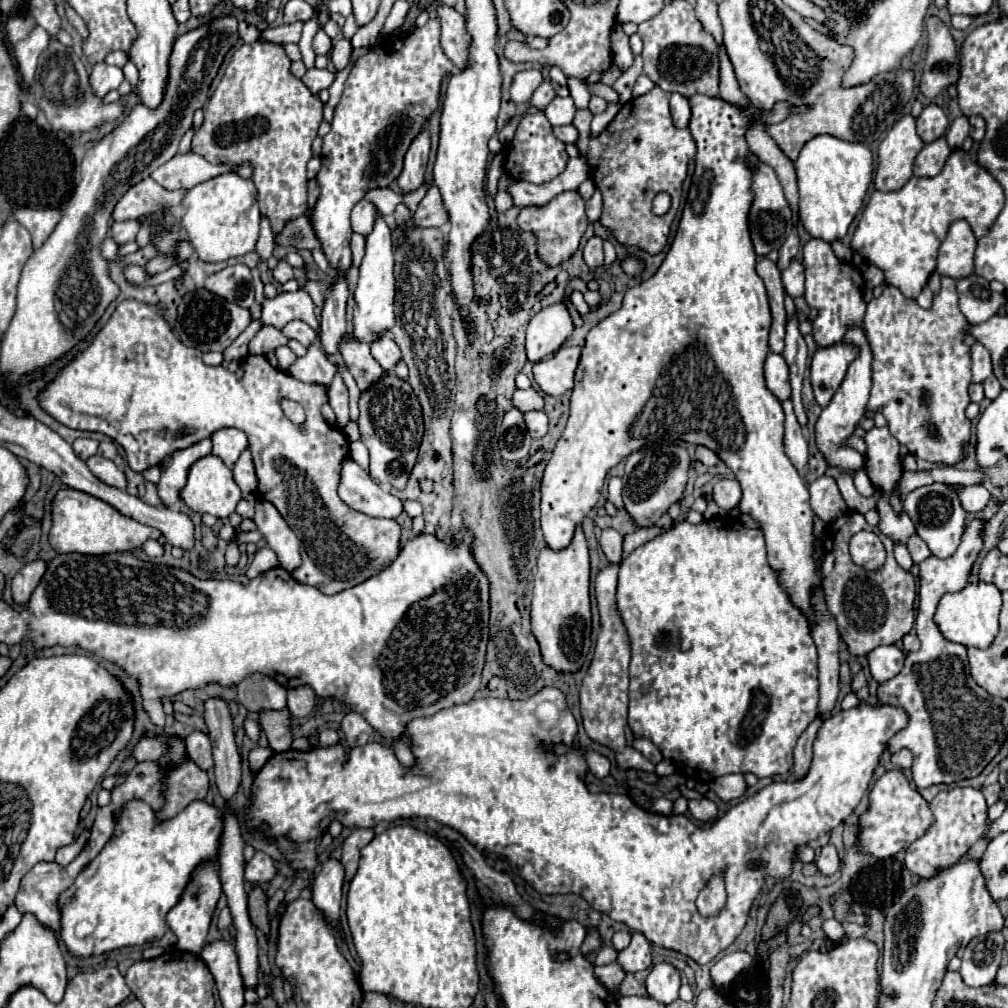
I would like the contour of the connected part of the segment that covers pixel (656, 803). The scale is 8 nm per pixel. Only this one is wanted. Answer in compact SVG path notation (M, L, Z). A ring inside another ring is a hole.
M666 798L651 799L651 810L664 815L671 815L673 802Z

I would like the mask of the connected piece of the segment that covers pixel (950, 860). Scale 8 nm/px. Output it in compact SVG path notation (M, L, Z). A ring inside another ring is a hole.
M955 787L951 791L941 791L931 801L931 811L935 815L933 827L905 851L905 867L919 879L931 879L939 869L955 865L985 833L987 827L987 803L979 789Z

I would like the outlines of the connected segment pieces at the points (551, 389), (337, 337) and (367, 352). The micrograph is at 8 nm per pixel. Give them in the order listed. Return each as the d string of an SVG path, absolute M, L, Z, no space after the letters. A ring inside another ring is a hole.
M561 347L551 359L543 359L535 363L533 373L535 381L547 395L563 395L573 389L575 369L579 365L581 347Z
M339 277L331 285L319 327L321 345L327 355L335 355L339 351L339 341L343 341L345 337L345 303L347 303L347 281L345 277Z
M345 339L341 343L341 355L363 393L371 389L371 385L375 385L379 377L387 375L387 371L375 361L375 357L371 357L371 349L367 343L359 343L357 339Z

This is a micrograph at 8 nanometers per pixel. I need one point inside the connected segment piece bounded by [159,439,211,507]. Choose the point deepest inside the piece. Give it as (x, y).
(174, 469)

